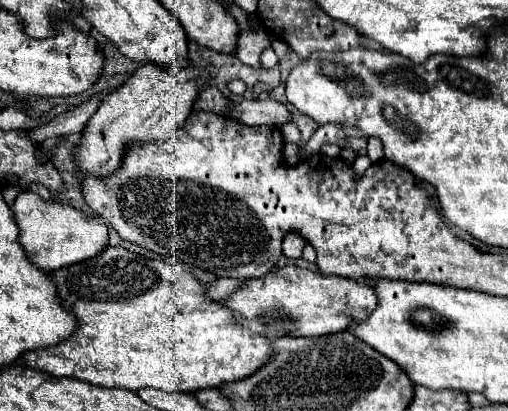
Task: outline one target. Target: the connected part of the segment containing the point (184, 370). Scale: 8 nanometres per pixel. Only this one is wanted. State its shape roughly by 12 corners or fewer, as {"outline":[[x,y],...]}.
{"outline":[[120,246],[58,269],[28,367],[198,391],[274,357],[206,285]]}

